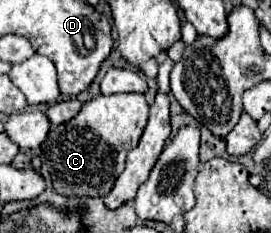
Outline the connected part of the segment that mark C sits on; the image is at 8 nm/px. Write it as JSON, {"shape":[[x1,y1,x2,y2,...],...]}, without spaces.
{"shape":[[117,93,117,95,99,95,95,99,89,99,83,103,81,111,67,123,57,125,49,131,45,143,41,145,39,155,39,169,37,173,53,185,53,189,59,195,65,197,105,197,113,185,115,179,125,169,125,157,129,149,135,149,139,143,139,137,147,125,149,105,141,93]]}

